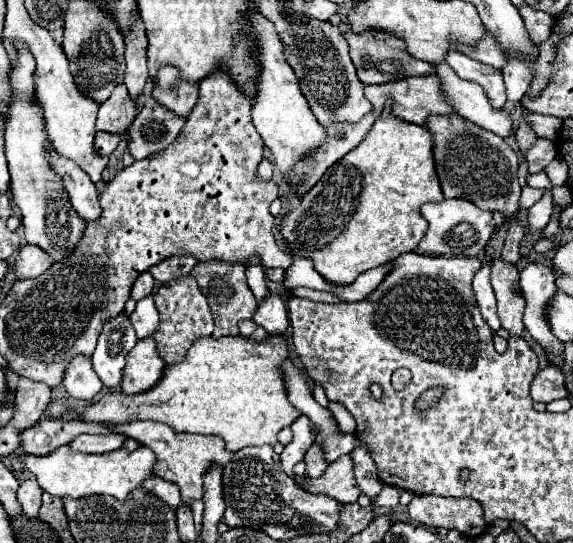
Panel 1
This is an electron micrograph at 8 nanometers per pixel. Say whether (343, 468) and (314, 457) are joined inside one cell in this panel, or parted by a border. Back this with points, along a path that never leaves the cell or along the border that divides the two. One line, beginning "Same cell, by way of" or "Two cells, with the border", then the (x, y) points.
Two cells, with the border (306, 475), (309, 475), (311, 478), (318, 478), (319, 476), (322, 476), (325, 473), (325, 470), (327, 470), (327, 468), (330, 466), (330, 463)

